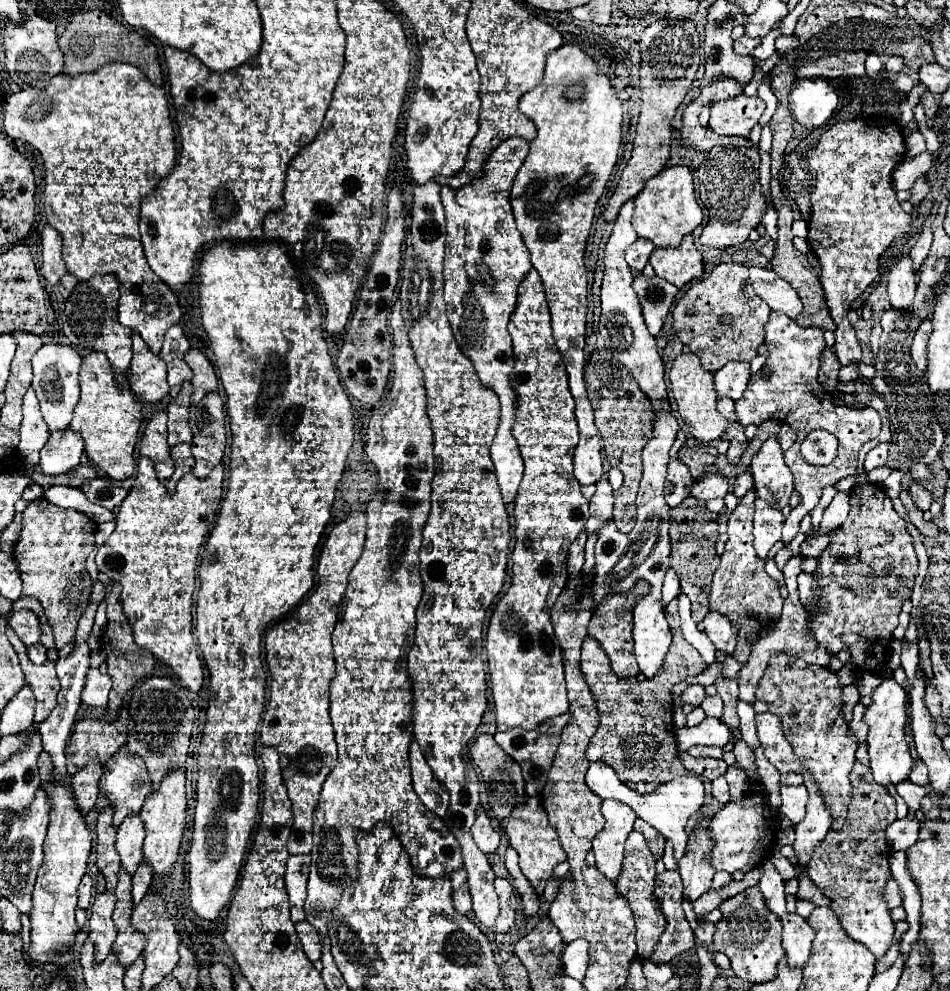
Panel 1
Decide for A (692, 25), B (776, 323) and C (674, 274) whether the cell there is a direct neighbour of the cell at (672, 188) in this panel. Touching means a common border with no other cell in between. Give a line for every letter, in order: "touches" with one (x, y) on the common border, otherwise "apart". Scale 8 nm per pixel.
A: touches (649, 178)
B: apart
C: touches (674, 246)

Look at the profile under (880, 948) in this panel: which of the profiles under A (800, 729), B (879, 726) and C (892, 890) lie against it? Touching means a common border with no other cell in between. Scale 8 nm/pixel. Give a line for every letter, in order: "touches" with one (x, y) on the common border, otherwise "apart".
A: touches (849, 800)
B: touches (873, 778)
C: touches (883, 894)

